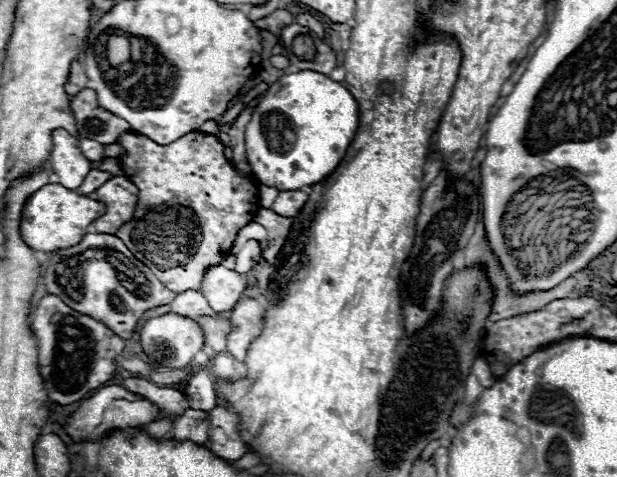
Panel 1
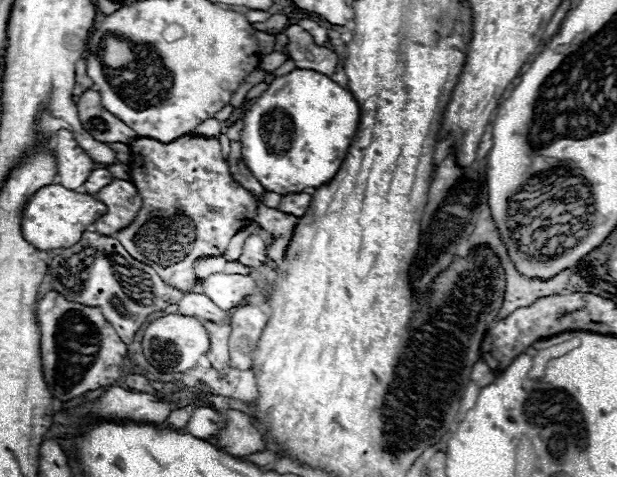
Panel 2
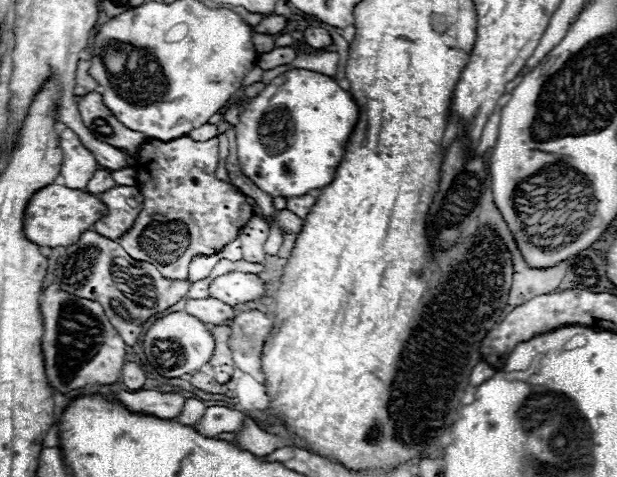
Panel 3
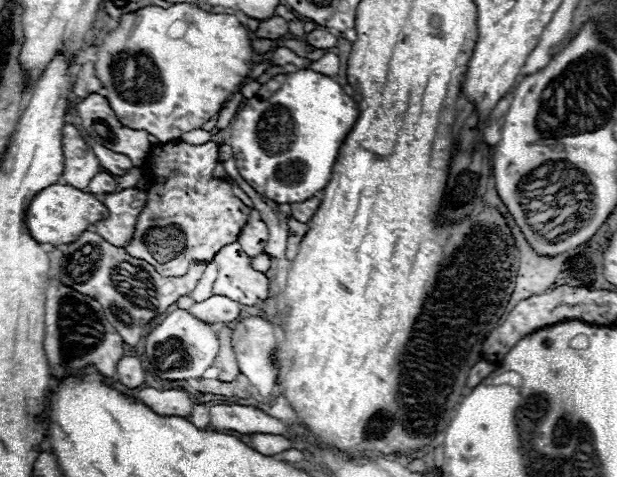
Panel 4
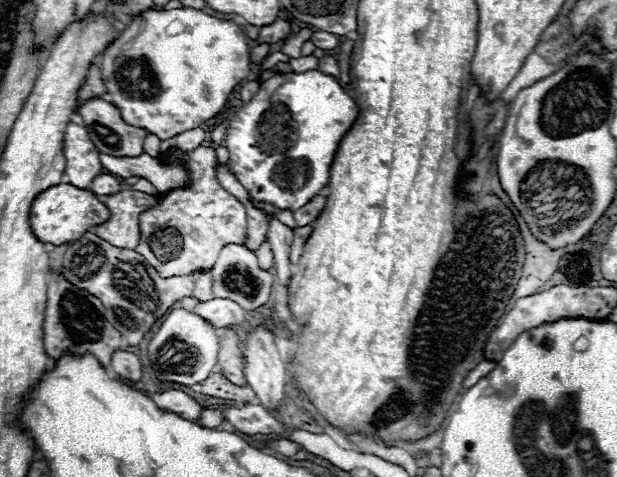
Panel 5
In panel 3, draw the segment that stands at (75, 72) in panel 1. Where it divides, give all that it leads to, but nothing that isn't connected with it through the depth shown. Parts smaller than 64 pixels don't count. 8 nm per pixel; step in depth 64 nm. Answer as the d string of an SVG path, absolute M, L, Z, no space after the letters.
M80 60L78 68L76 68L76 86L74 86L76 96L84 96L88 92L94 92L98 86L98 82L88 74L88 70L90 70L90 62Z

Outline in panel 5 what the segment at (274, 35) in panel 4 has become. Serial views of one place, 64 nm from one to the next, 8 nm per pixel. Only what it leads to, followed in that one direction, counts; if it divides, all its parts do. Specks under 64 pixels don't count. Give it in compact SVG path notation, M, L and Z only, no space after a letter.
M278 18L274 24L266 26L266 28L260 28L260 34L258 34L258 44L276 44L280 40L286 40L290 36L292 28L286 20Z

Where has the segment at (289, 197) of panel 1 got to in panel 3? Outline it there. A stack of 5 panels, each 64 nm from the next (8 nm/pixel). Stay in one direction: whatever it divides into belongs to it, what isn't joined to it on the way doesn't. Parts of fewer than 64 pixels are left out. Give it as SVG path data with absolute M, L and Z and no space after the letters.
M308 194L308 196L302 196L302 198L290 198L286 208L288 208L290 212L294 212L298 218L304 220L304 218L310 214L310 210L312 210L314 204L316 204L316 198Z

